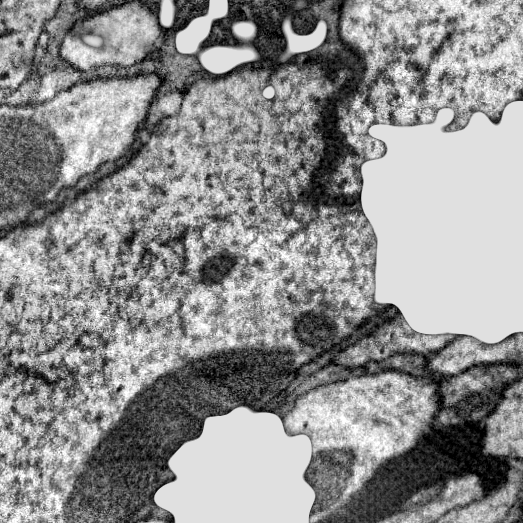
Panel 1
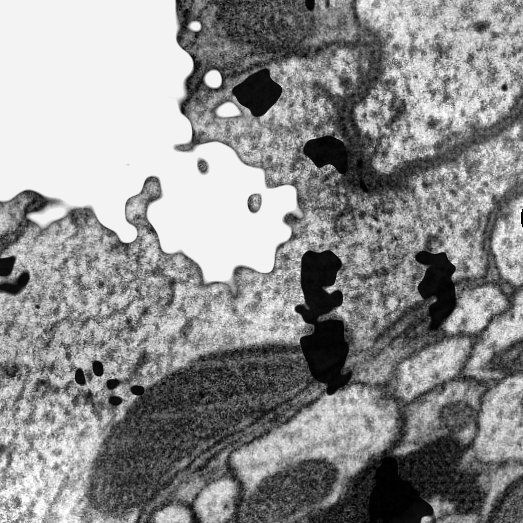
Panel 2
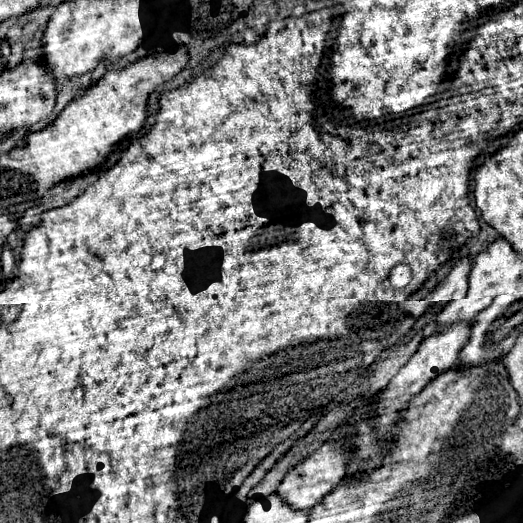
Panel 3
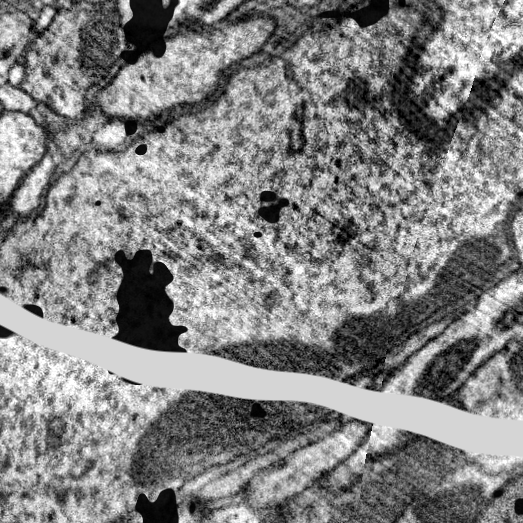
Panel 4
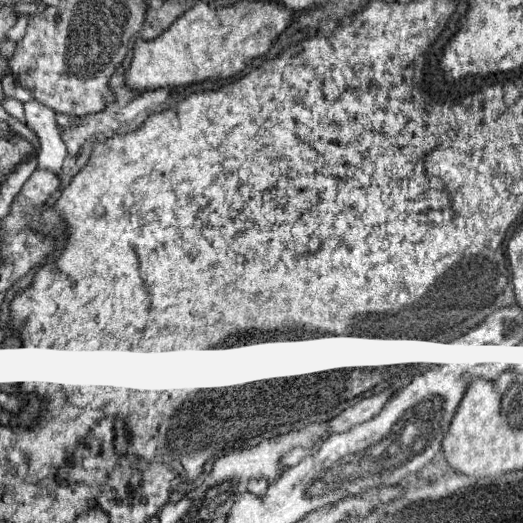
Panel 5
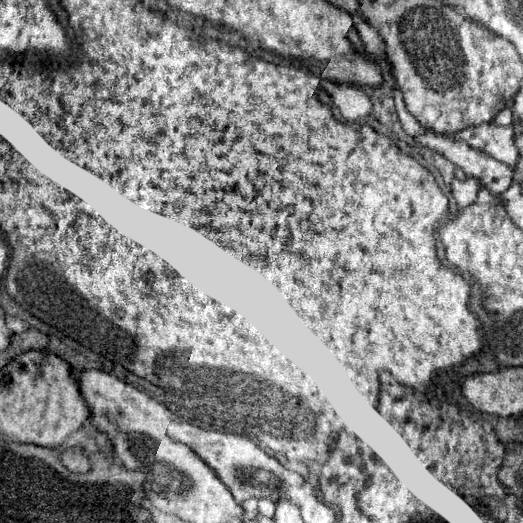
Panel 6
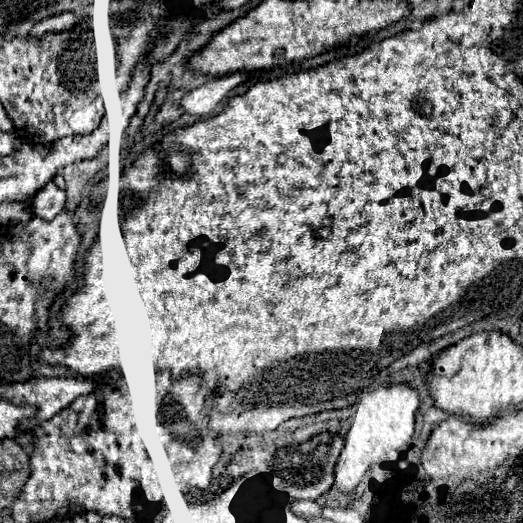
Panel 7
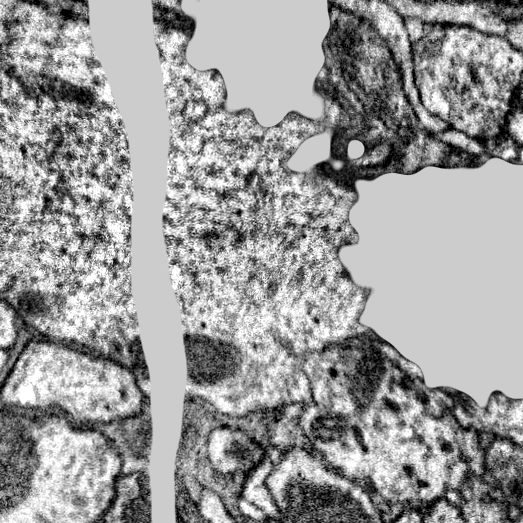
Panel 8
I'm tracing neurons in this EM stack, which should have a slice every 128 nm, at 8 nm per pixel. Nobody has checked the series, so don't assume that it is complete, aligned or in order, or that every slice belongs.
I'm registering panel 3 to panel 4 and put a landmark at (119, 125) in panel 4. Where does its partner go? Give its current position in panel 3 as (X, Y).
(79, 161)

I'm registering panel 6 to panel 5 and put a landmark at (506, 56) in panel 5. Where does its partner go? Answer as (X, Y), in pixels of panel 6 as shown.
(30, 49)

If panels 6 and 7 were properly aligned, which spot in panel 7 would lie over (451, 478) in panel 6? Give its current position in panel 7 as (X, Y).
(67, 489)

